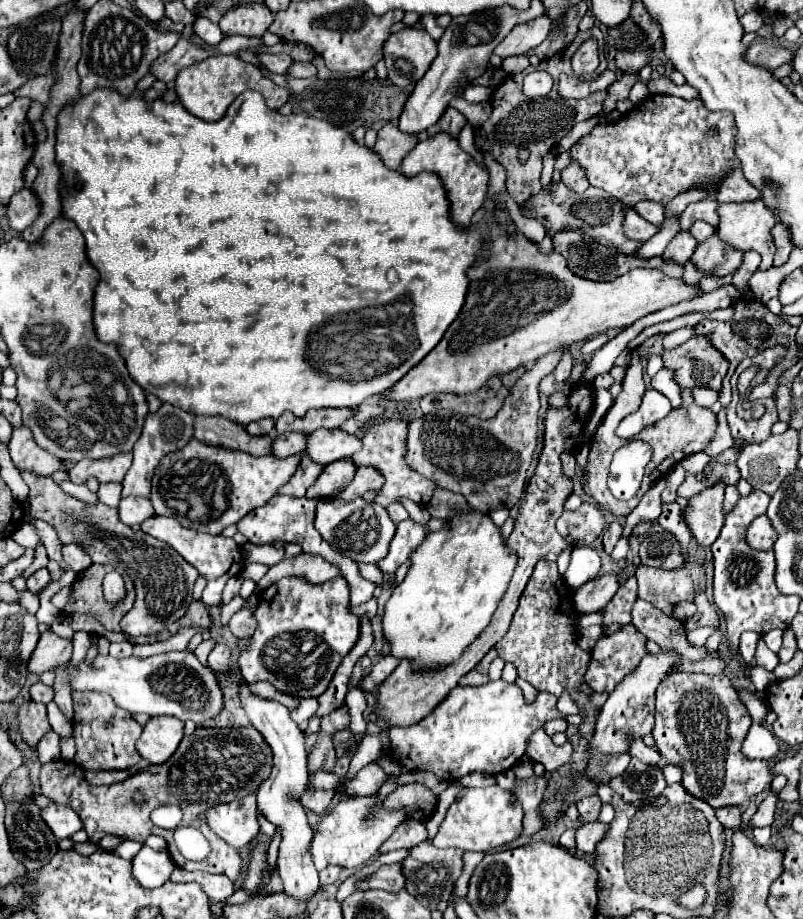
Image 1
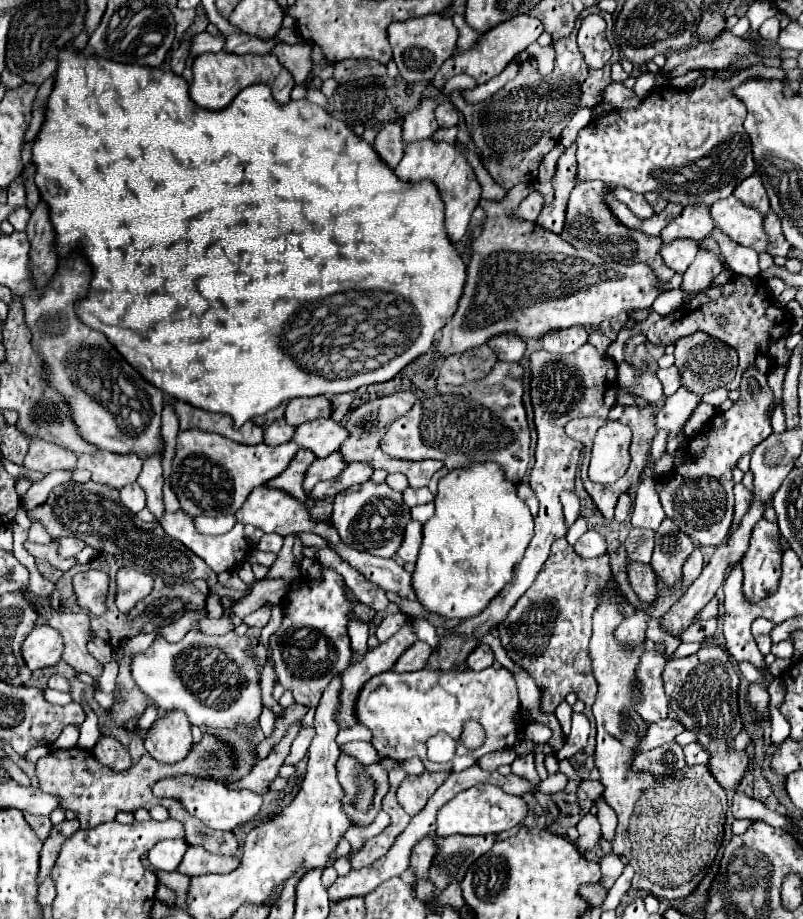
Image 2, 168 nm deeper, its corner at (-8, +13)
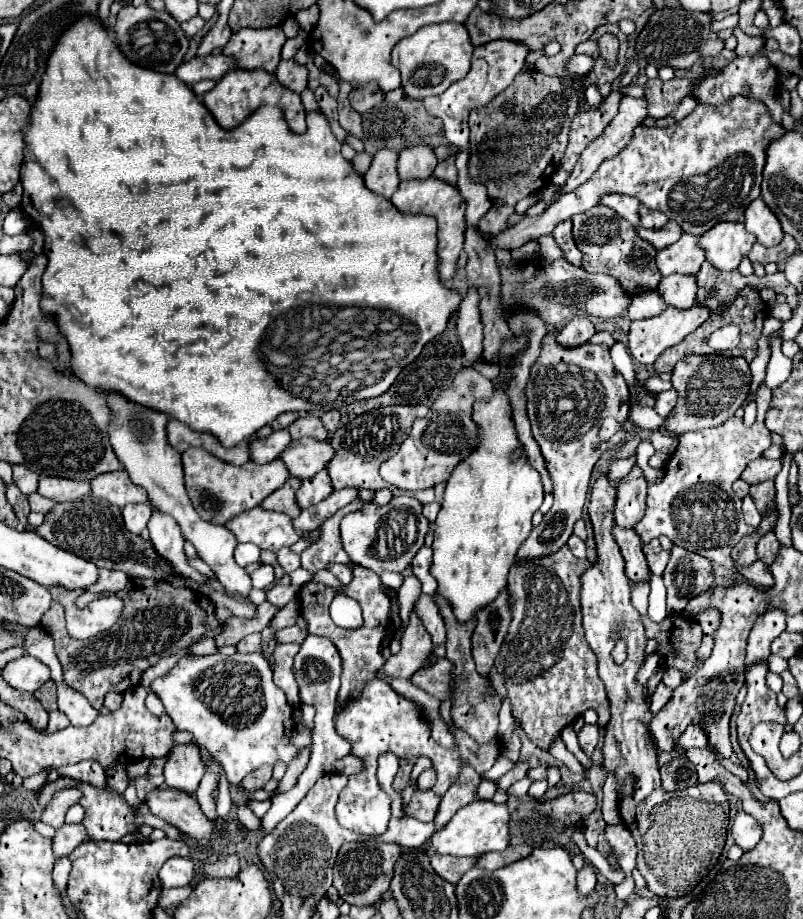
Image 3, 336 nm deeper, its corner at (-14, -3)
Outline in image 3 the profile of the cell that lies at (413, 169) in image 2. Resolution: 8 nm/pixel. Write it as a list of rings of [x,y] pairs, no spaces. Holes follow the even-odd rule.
[[[434,176],[426,180],[402,180],[396,194],[392,196],[396,208],[406,214],[428,214],[438,220],[438,256],[440,256],[440,276],[444,282],[450,282],[456,274],[456,262],[464,246],[464,232],[466,232],[466,200],[462,198],[460,190],[444,180]]]

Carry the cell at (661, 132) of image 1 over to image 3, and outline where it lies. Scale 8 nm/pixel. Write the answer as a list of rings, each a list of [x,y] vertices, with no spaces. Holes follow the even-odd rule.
[[[732,96],[722,106],[698,104],[690,116],[682,122],[676,122],[668,128],[646,128],[638,126],[630,138],[630,142],[620,150],[618,156],[604,160],[600,168],[576,190],[562,194],[556,202],[552,202],[540,216],[530,216],[520,220],[510,230],[496,234],[492,240],[492,248],[500,246],[506,250],[520,248],[530,238],[540,238],[542,234],[550,234],[556,222],[570,220],[574,214],[586,212],[592,206],[600,204],[600,198],[606,194],[628,194],[638,198],[646,208],[664,212],[670,220],[676,220],[684,232],[704,234],[718,222],[736,222],[744,218],[746,206],[760,196],[762,168],[764,168],[764,148],[780,138],[784,128],[776,124],[768,112],[768,108],[750,96]]]

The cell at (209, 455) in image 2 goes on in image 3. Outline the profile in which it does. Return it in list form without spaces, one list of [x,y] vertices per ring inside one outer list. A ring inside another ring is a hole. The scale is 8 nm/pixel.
[[[188,448],[186,452],[182,452],[182,466],[184,466],[186,492],[194,510],[202,520],[218,526],[224,526],[234,516],[256,508],[266,496],[278,490],[290,476],[288,468],[280,458],[270,464],[248,462],[244,466],[232,466],[224,460],[218,460],[214,454],[202,448]]]

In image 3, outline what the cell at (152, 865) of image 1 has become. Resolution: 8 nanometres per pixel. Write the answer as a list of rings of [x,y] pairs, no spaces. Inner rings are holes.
[[[170,858],[160,868],[160,882],[164,888],[178,888],[190,884],[194,878],[194,862],[190,858]]]

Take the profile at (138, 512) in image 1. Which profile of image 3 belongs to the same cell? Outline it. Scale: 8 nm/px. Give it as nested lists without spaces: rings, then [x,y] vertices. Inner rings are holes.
[[[148,502],[146,504],[128,504],[122,510],[124,524],[134,534],[140,534],[146,528],[146,524],[150,520],[150,514],[152,514],[152,506]]]

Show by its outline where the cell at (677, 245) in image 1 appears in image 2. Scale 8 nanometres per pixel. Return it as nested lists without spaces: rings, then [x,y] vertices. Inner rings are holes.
[[[674,240],[672,244],[666,244],[660,250],[660,254],[662,254],[664,264],[668,268],[682,274],[694,262],[694,256],[698,254],[698,242],[694,242],[694,240]]]

